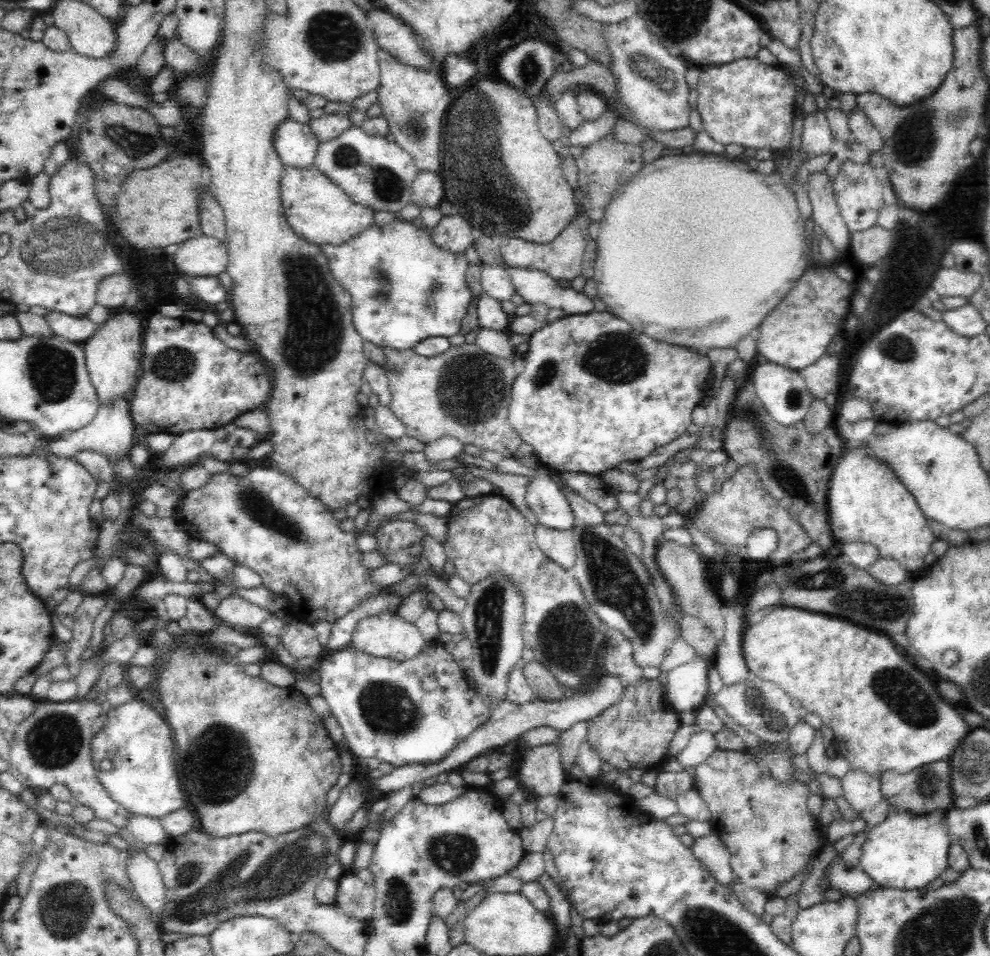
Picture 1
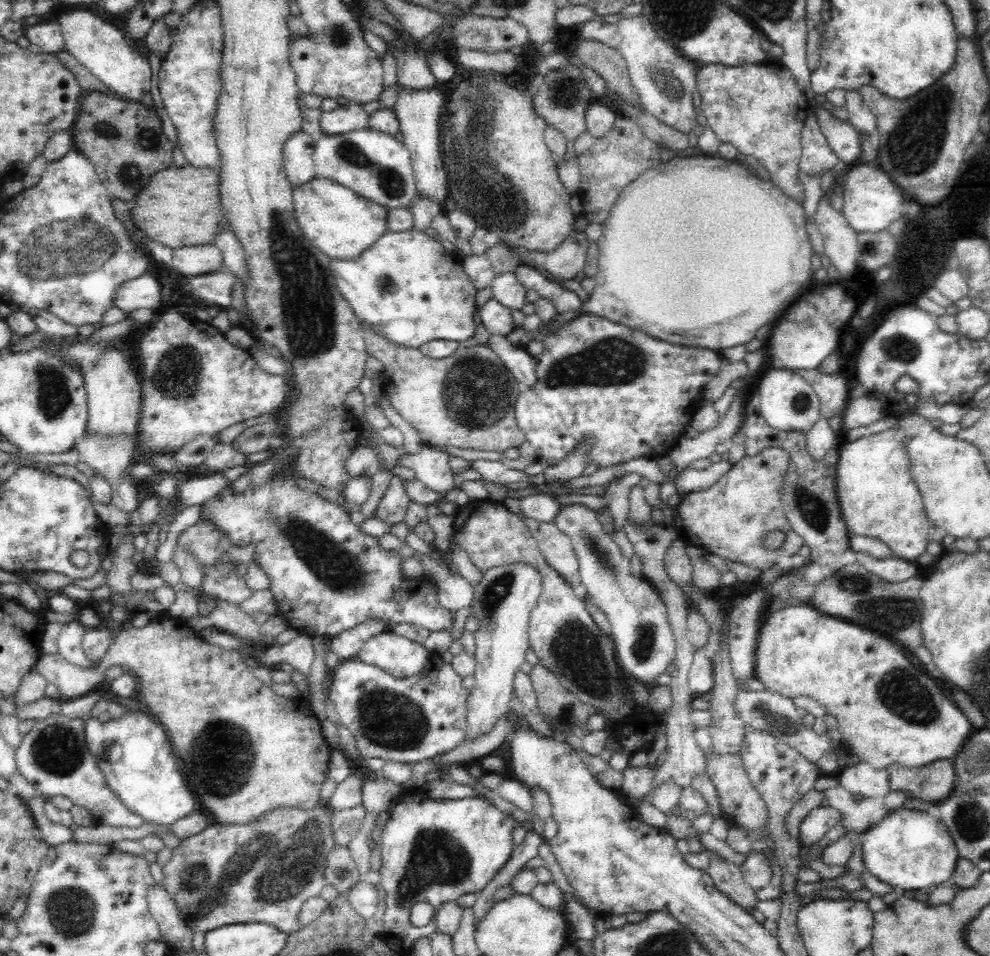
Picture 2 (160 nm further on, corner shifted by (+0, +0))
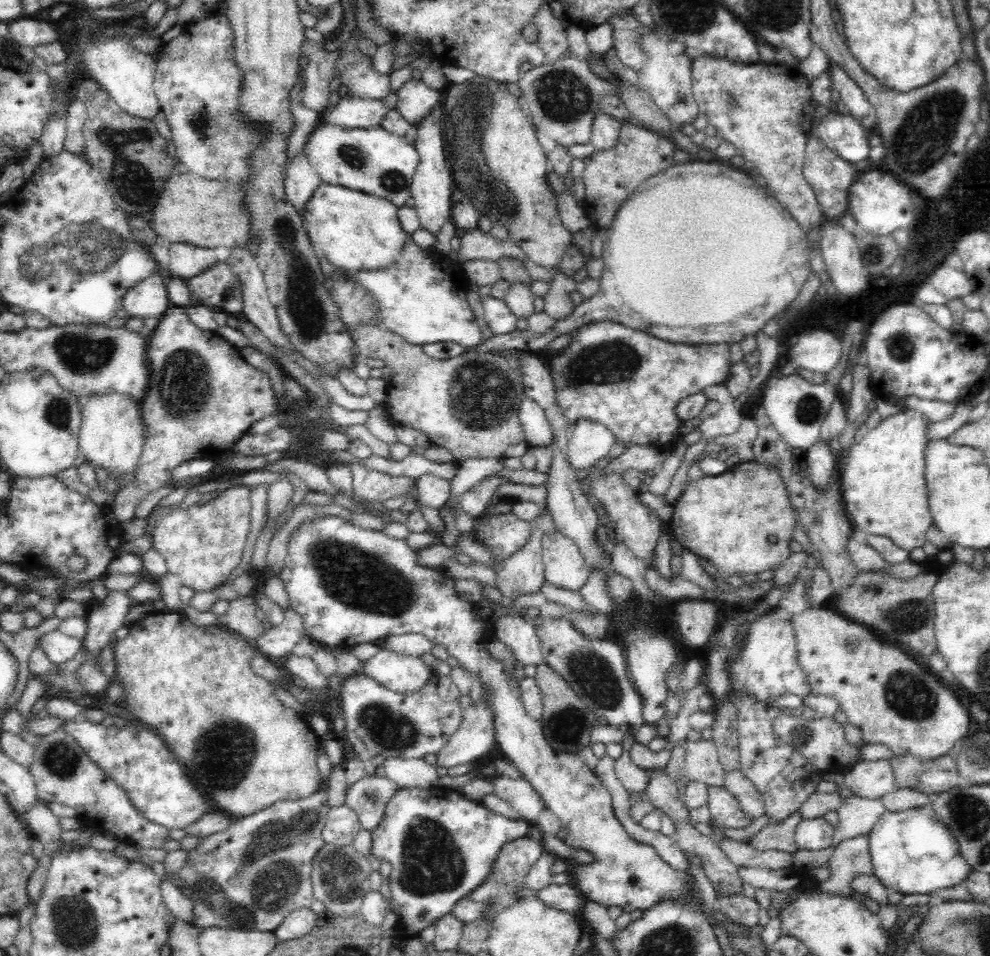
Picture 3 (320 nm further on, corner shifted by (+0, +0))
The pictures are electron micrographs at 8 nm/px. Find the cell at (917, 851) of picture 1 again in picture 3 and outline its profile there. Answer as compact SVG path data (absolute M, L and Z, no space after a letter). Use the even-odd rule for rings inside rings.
M931 804L902 812L886 812L869 832L869 849L873 874L886 887L904 894L930 894L963 883L972 872L971 866L961 855L959 842L946 823L933 812Z

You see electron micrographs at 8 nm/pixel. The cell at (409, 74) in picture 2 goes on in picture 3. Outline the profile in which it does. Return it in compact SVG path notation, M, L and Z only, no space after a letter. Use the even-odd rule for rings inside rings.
M409 77L406 84L397 91L396 110L410 126L418 128L430 112L442 103L440 92L430 89L422 80L413 80Z

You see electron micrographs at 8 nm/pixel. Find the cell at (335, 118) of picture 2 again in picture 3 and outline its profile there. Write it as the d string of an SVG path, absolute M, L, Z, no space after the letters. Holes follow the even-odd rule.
M349 94L338 104L325 110L324 120L328 124L344 128L380 127L386 114L392 109L384 105L383 99L360 98Z

